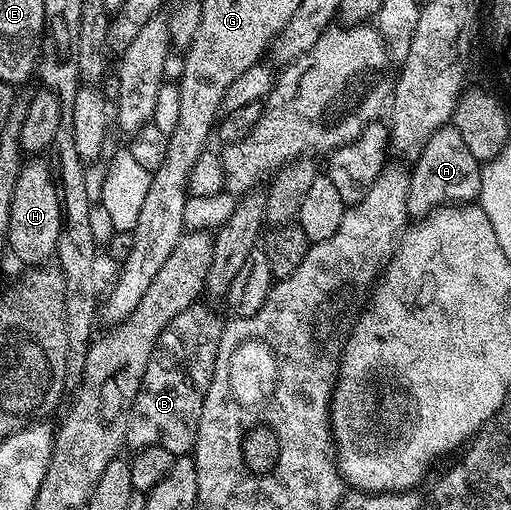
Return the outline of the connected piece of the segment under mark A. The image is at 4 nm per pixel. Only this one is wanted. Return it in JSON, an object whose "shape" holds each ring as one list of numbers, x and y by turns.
{"shape":[[452,125,436,129,436,133,428,137,428,145,424,145,420,157,413,160,412,167,414,171,409,172,410,188,406,202,406,214,411,220,420,220,447,205,473,204,481,196,483,164,472,157,464,137,460,137,460,129]]}

